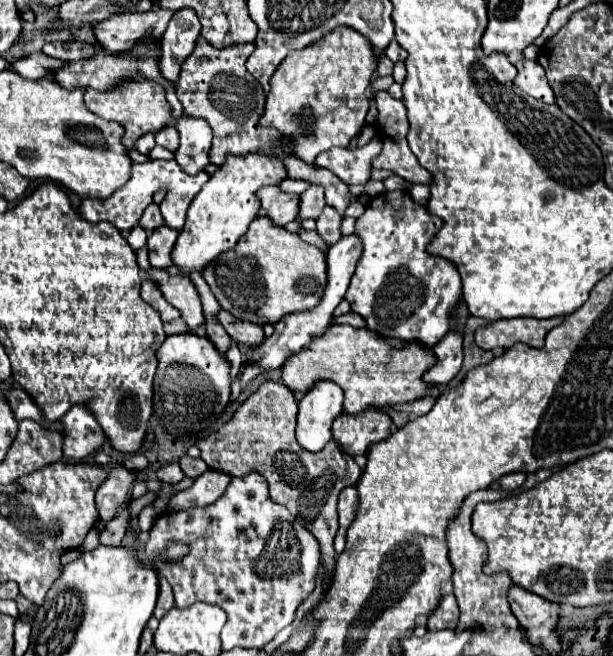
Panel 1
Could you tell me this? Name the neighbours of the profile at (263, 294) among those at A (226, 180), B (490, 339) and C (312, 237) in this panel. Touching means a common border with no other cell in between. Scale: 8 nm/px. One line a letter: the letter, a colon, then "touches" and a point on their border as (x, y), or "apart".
A: touches (234, 245)
B: apart
C: touches (310, 243)

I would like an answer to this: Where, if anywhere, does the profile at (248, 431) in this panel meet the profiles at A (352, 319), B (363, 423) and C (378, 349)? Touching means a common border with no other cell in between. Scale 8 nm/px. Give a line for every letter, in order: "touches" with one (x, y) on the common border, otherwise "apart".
A: apart
B: touches (342, 447)
C: touches (287, 386)

